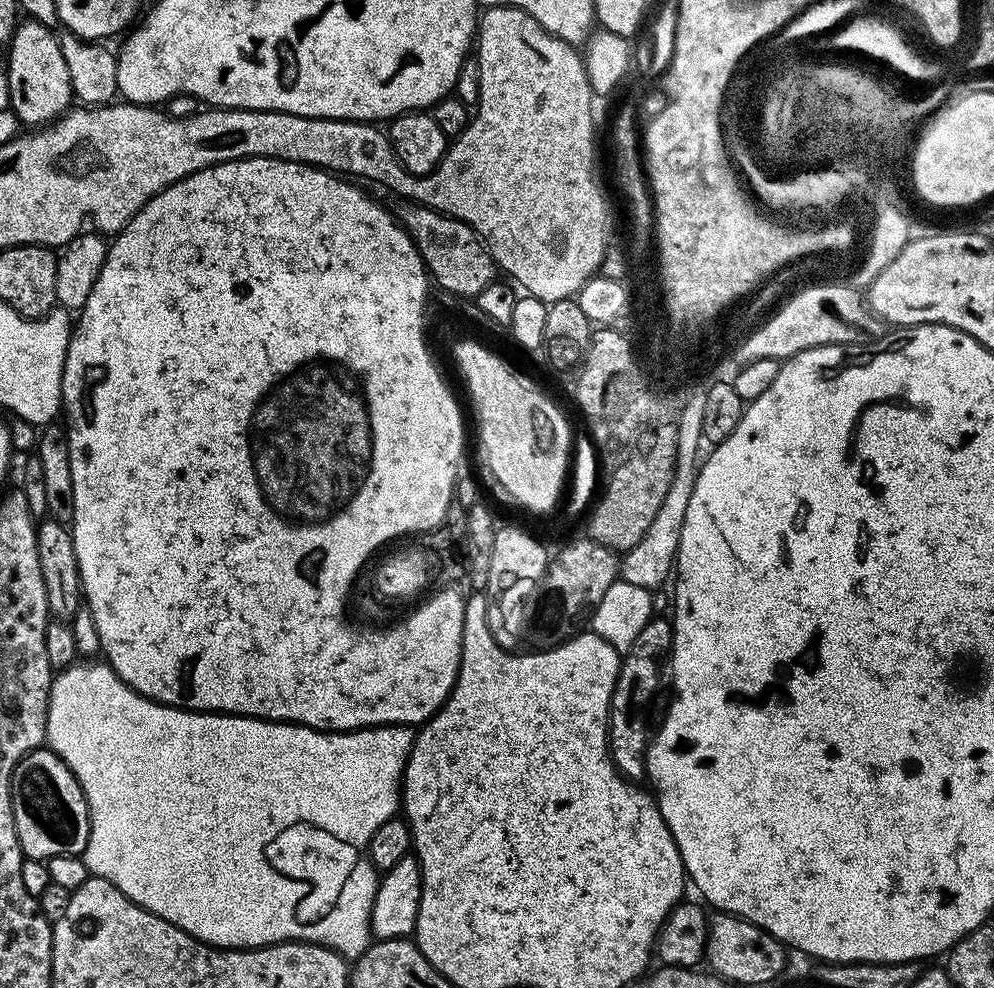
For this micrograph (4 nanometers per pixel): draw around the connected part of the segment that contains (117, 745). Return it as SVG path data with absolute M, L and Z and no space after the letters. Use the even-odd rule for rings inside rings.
M77 662L77 663L75 663L75 664L73 664L73 665L72 665L72 667L70 667L70 668L65 668L65 669L63 669L63 671L61 671L61 672L60 672L60 673L59 673L59 675L57 675L57 676L56 676L56 677L55 677L55 679L53 679L53 682L52 682L52 689L50 689L50 691L48 691L48 735L47 735L47 737L46 737L46 744L47 744L47 747L49 747L49 748L51 748L51 749L52 749L52 751L53 751L53 752L55 752L55 753L56 753L56 755L57 755L57 756L60 756L60 757L61 757L61 758L63 758L63 760L64 760L64 761L65 761L65 762L66 762L66 766L67 766L67 767L68 767L68 768L69 768L69 770L70 770L70 771L71 771L71 772L72 772L72 773L74 773L74 774L75 774L75 776L76 776L76 777L77 777L77 778L78 778L78 782L79 782L79 783L80 783L80 785L81 785L81 786L82 786L82 790L83 790L83 791L84 791L84 797L85 797L85 798L86 798L86 802L87 802L87 803L88 803L88 817L89 817L89 818L90 818L90 838L89 838L89 839L88 839L88 845L87 845L87 846L86 846L86 850L85 850L85 851L84 851L84 852L83 852L83 854L82 854L82 855L83 855L83 857L84 857L84 861L85 861L85 862L86 862L86 866L87 866L87 867L88 867L88 871L89 871L89 873L91 873L91 875L94 875L94 876L97 876L97 877L98 877L98 878L102 878L102 879L103 879L103 880L105 880L105 881L106 881L106 882L110 882L110 883L111 883L111 884L112 884L112 885L114 885L114 886L115 886L115 888L117 888L117 889L118 889L118 890L122 890L122 894L126 894L126 898L130 898L130 902L134 902L134 903L135 903L135 904L137 904L137 905L138 905L138 906L142 906L142 910L150 910L150 914L158 914L158 918L162 918L162 919L163 919L163 920L165 920L165 921L166 921L166 922L170 922L170 923L171 923L171 924L173 924L173 925L174 925L174 926L178 926L178 927L179 927L179 928L180 928L180 929L182 929L182 931L184 931L184 932L185 932L185 933L186 933L186 934L190 934L190 935L191 935L191 936L193 936L193 938L194 938L194 939L196 939L196 940L200 940L200 941L202 941L202 943L204 943L204 944L206 944L206 945L208 945L208 947L209 947L209 948L218 948L218 949L221 949L221 950L227 950L227 949L230 949L230 948L267 948L267 947L268 947L268 945L270 945L270 944L283 944L283 943L285 943L285 942L303 942L303 943L306 943L306 944L320 944L320 945L322 945L322 947L323 947L323 948L332 948L332 949L333 949L333 950L334 950L334 951L335 951L335 952L337 952L337 953L338 953L338 954L339 954L339 956L342 956L342 957L344 957L344 959L345 959L345 961L348 961L348 962L355 962L355 960L357 960L357 959L358 959L358 958L359 958L359 956L360 956L360 955L362 955L362 953L363 953L363 952L365 952L365 950L367 950L367 949L368 949L368 946L369 946L369 943L370 943L370 941L371 941L371 940L372 940L372 939L373 939L373 935L372 935L372 927L371 927L371 926L370 926L370 914L371 914L371 913L372 913L372 907L373 907L373 906L374 906L374 894L375 894L375 893L376 893L376 886L377 886L377 883L378 883L378 869L376 869L376 868L375 868L375 867L374 867L374 866L373 866L373 864L372 864L372 859L370 859L370 857L369 857L369 856L368 856L368 843L369 843L369 842L370 842L370 838L371 838L371 837L372 837L372 835L373 835L373 834L374 834L374 830L378 830L378 826L382 826L382 822L386 822L386 821L387 821L387 820L391 820L391 819L393 819L393 817L395 817L395 816L396 816L396 815L397 815L397 812L398 812L398 809L399 809L399 808L400 808L400 807L401 807L401 804L402 804L402 781L403 781L403 779L404 779L404 767L405 767L405 766L406 766L406 765L408 765L408 755L410 755L410 754L411 754L411 752L412 752L412 741L413 741L413 739L414 739L414 732L413 732L413 729L412 729L412 728L411 728L411 727L409 727L409 725L407 725L407 724L381 724L381 725L380 725L380 727L379 727L379 728L357 728L357 729L356 729L356 731L354 731L354 732L320 732L320 731L318 731L318 730L317 730L317 729L316 729L316 728L304 728L304 727L302 727L302 725L301 725L301 724L285 724L285 723L283 723L283 722L277 722L277 721L274 721L274 720L256 720L256 719L254 719L254 718L253 718L253 717L252 717L252 716L230 716L230 715L227 715L227 714L221 714L221 713L219 713L219 712L188 712L188 711L186 711L186 709L184 709L184 708L171 708L171 707L170 707L170 705L168 705L168 704L159 704L159 703L158 703L158 702L154 702L154 701L153 701L153 700L151 700L151 699L150 699L150 698L146 698L146 697L145 697L145 696L143 696L143 695L142 695L142 694L138 694L138 693L137 693L137 692L136 692L136 691L134 691L134 690L133 690L133 688L131 688L131 687L130 687L130 686L126 686L126 682L122 682L122 678L118 678L118 674L117 674L117 673L116 673L116 672L115 672L115 670L113 670L113 668L112 668L112 667L110 667L110 666L109 666L109 664L107 664L107 662L99 662L99 663L100 663L100 664L92 664L92 663L96 663L96 662Z

